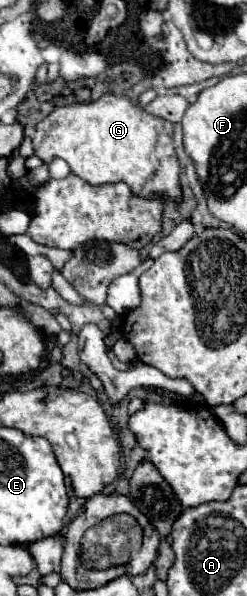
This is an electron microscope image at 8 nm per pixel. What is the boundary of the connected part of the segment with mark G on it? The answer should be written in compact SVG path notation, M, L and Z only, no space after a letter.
M112 93L102 95L92 103L74 103L54 109L44 121L36 125L34 155L44 164L28 171L30 183L38 186L49 178L48 166L52 159L60 157L70 165L70 171L90 185L126 183L130 191L146 199L170 199L182 203L180 163L172 145L174 127L166 119L148 115L126 97Z

